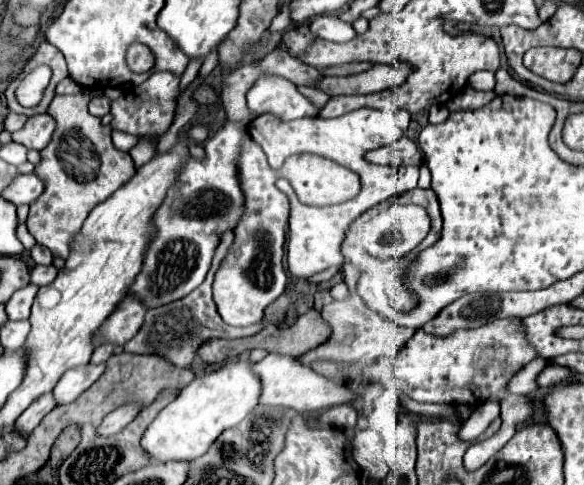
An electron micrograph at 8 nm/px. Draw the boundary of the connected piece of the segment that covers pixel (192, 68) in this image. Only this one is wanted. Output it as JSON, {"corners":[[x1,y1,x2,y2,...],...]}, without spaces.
{"corners":[[193,59,193,61,187,65,185,75,181,75,181,93,187,89,189,83,195,81,195,77,197,77,197,73,199,73,199,67,201,67,201,61,197,61,197,59]]}

